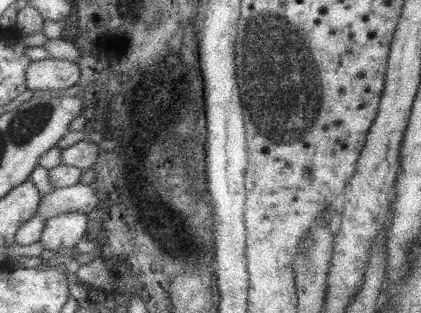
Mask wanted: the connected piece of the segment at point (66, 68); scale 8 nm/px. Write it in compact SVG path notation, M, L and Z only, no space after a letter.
M50 58L33 61L26 69L27 89L49 89L59 91L67 89L81 77L79 65L68 60Z

